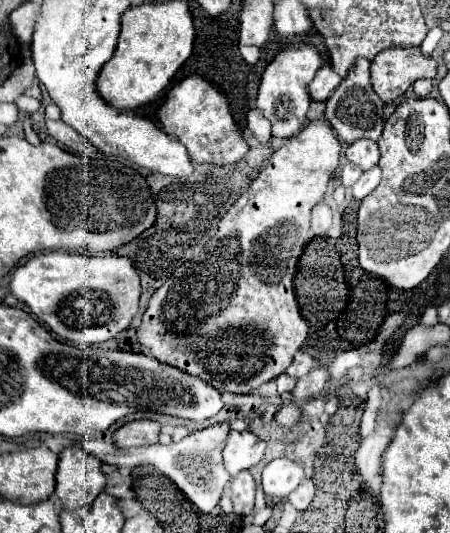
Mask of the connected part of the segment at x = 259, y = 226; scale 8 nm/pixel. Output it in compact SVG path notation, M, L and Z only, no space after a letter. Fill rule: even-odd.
M326 118L310 120L270 156L270 164L260 170L250 188L222 216L218 232L202 248L200 258L184 262L174 276L152 294L138 328L138 340L150 350L150 356L206 380L220 392L234 394L248 394L260 384L280 376L292 364L294 354L308 336L308 322L298 310L292 286L296 260L308 240L310 210L324 198L338 160L338 134Z

